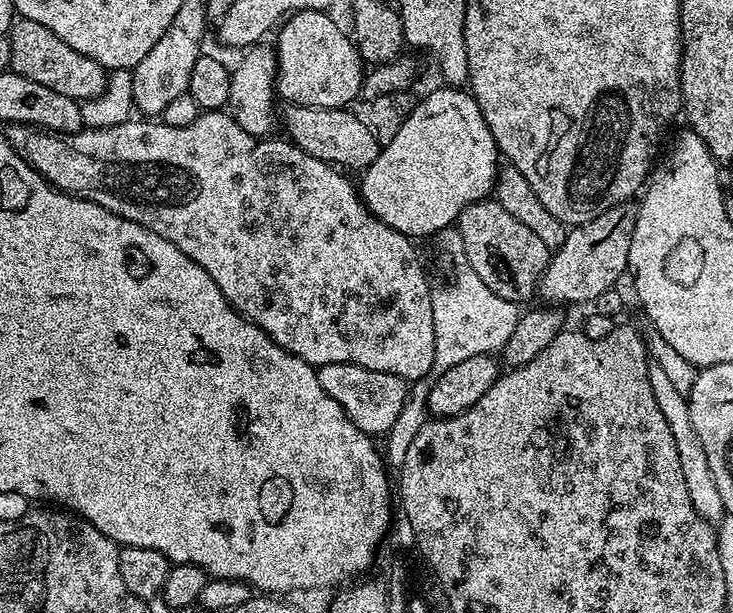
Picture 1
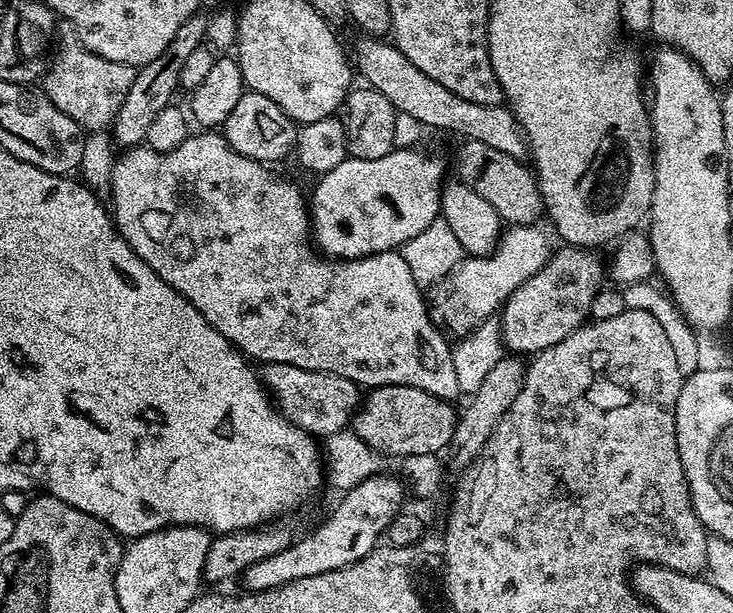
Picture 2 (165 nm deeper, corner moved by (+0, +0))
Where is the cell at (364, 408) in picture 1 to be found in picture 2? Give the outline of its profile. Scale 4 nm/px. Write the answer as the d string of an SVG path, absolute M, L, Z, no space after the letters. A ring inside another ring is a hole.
M265 364L262 368L262 379L284 417L317 438L327 438L335 432L347 429L362 399L361 385L350 378L302 370L302 366Z

